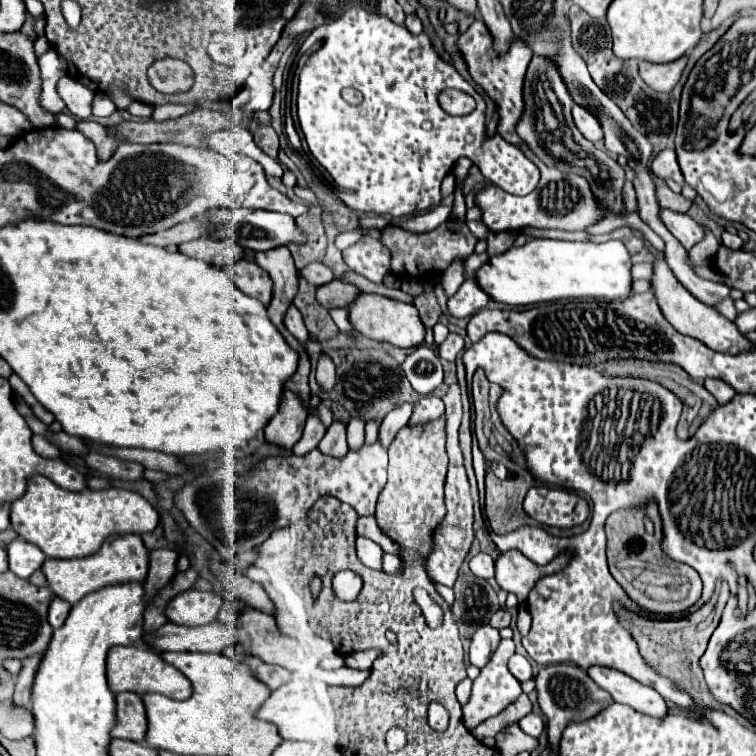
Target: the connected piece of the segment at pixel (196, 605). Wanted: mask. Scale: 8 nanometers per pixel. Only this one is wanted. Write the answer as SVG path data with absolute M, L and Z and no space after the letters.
M185 590L173 596L165 608L165 616L169 622L183 626L203 626L217 620L221 610L221 596L217 592L201 592L201 590Z

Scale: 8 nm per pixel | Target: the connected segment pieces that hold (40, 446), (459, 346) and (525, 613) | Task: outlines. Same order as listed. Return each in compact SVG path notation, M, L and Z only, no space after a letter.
M37 434L33 436L33 448L35 448L41 456L47 456L47 458L55 458L55 456L61 454L57 446L49 444L45 438L41 438L41 436L37 436Z
M449 334L447 340L439 346L439 356L447 362L455 362L461 350L463 350L463 338L459 334Z
M521 604L521 606L519 606L519 616L517 616L517 628L519 628L519 632L525 636L525 634L529 632L529 626L531 626L531 614L529 614L529 610L525 608L525 604Z

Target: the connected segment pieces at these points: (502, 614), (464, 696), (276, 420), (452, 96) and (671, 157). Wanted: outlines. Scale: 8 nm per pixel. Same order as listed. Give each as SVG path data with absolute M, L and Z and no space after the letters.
M499 608L499 610L497 610L493 616L491 616L491 622L489 622L489 624L491 624L493 628L499 628L499 630L501 630L501 628L509 626L509 622L511 622L509 612L507 612L505 608Z
M466 677L465 679L461 680L459 684L457 684L457 690L455 690L455 694L457 700L462 706L467 703L470 697L472 683L472 680Z
M285 392L279 412L265 426L265 440L269 444L291 450L303 436L307 412L293 392Z
M456 89L444 90L439 95L439 103L443 110L452 116L467 115L476 107L473 97Z
M669 148L661 150L651 162L651 170L653 170L655 176L659 176L659 178L673 178L679 186L683 186L683 174L679 170L675 150L669 150Z

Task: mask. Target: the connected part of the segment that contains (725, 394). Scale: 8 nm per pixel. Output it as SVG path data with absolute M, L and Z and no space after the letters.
M709 378L709 380L705 380L703 386L715 396L715 400L717 400L719 404L727 404L727 402L731 402L733 396L735 396L735 390L733 390L727 382L721 382L721 380Z

